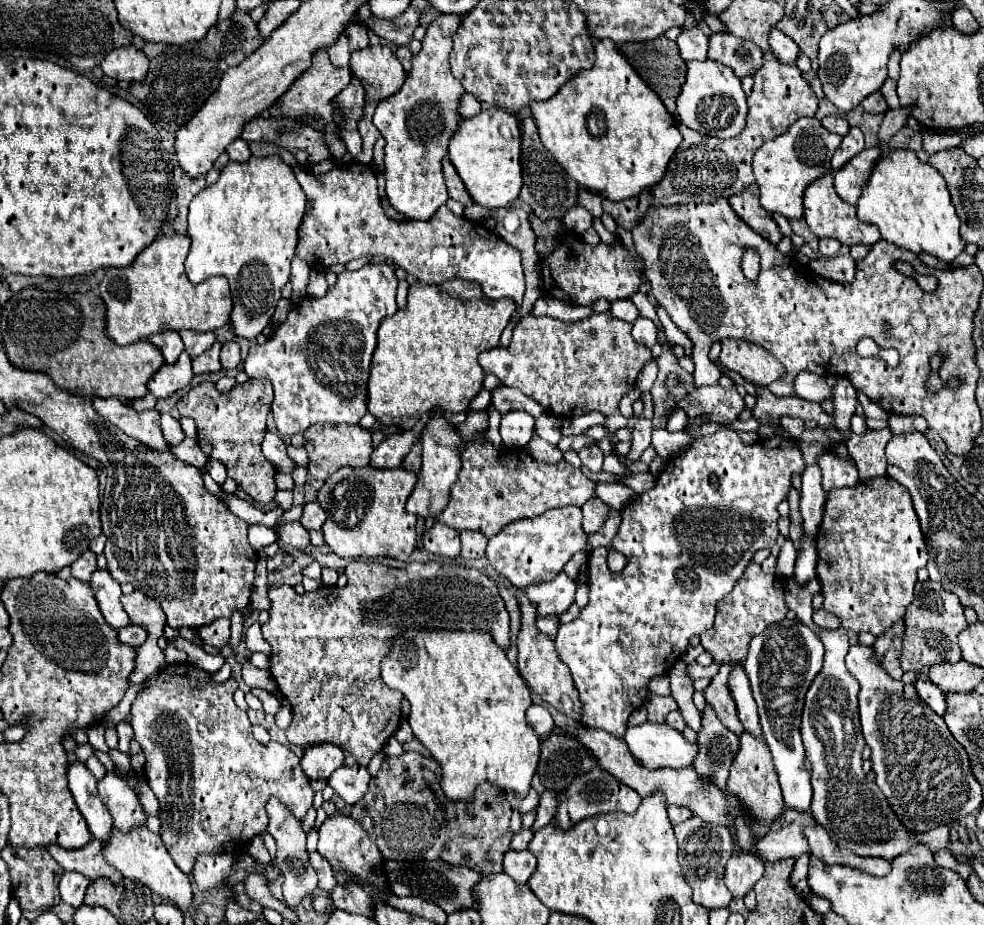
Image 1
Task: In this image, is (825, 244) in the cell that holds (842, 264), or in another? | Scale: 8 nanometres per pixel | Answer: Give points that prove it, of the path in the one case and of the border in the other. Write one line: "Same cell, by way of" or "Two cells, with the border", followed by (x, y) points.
Two cells, with the border (818, 255), (825, 258), (832, 258), (839, 254)

